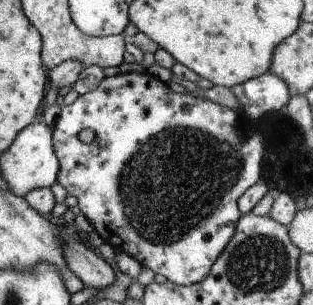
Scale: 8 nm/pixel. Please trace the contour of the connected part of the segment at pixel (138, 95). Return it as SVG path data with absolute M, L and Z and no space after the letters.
M112 71L104 76L99 85L92 91L82 92L78 90L78 96L70 105L65 105L54 117L51 123L52 149L58 159L58 173L56 181L64 187L67 195L76 197L80 213L84 215L93 231L96 232L104 242L114 249L133 257L141 267L148 267L152 273L159 273L174 285L187 286L202 281L218 255L224 251L226 243L232 239L236 222L241 213L237 208L237 199L260 180L260 159L262 159L262 139L256 131L247 137L238 133L239 111L220 106L217 103L204 98L194 97L191 93L172 92L166 83L160 81L154 75L147 72L142 73L118 73Z

